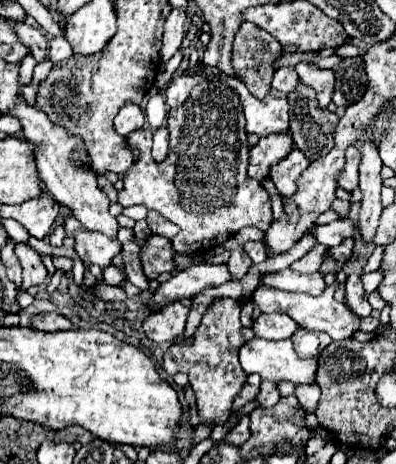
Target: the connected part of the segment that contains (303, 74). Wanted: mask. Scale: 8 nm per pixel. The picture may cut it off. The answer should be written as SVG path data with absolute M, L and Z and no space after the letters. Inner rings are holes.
M298 63L294 69L300 81L316 91L316 101L322 107L328 107L328 103L332 101L332 91L334 91L334 73L330 73L330 69L318 69L308 63Z

